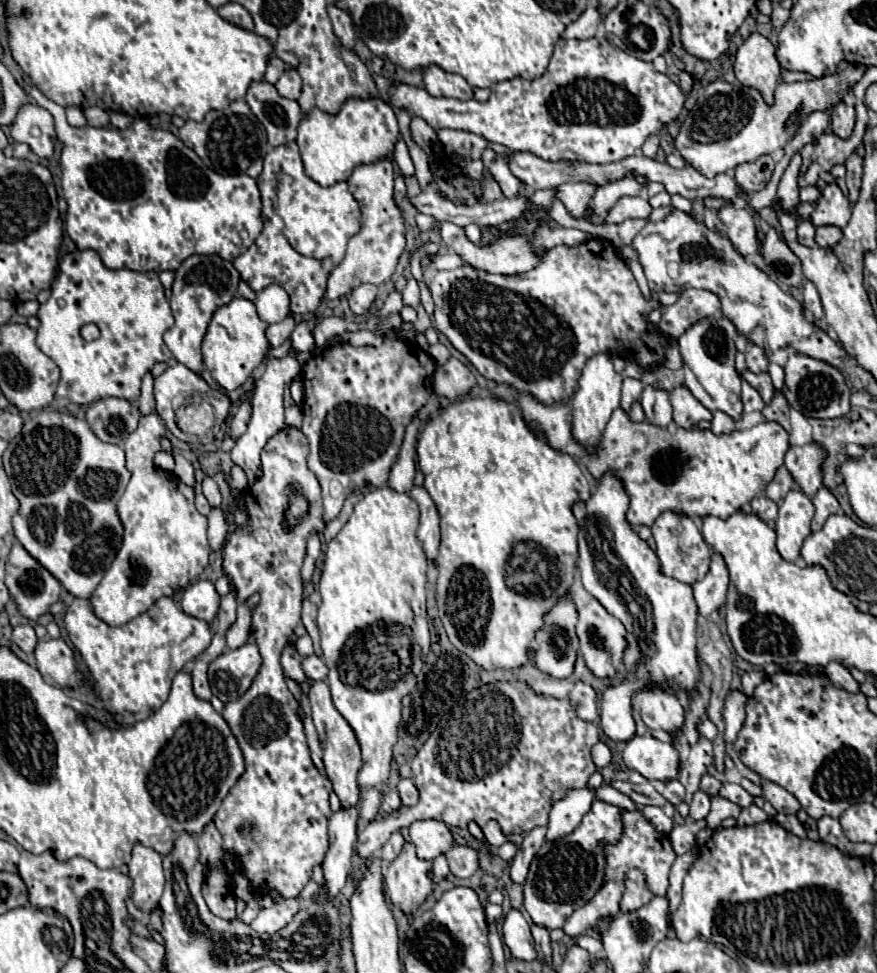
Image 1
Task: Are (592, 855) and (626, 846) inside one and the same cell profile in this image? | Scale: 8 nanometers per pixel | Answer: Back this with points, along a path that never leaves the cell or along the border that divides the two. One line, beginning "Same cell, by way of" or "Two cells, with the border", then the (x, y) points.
Two cells, with the border (580, 909), (586, 902), (591, 902), (594, 894), (604, 885), (605, 856), (601, 845), (615, 844), (620, 839), (623, 830), (621, 809)

